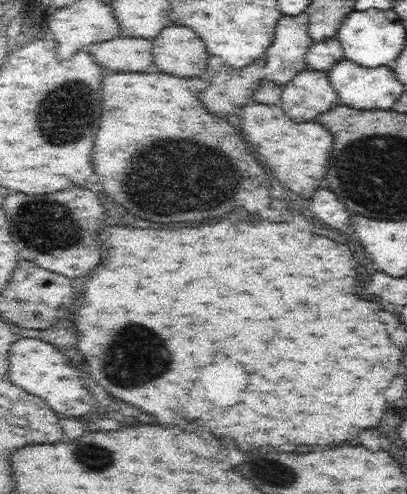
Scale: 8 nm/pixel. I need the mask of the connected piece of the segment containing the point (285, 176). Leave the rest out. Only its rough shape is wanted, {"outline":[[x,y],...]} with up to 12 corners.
{"outline":[[280,104],[245,105],[242,129],[274,175],[310,199],[332,153],[328,129]]}

